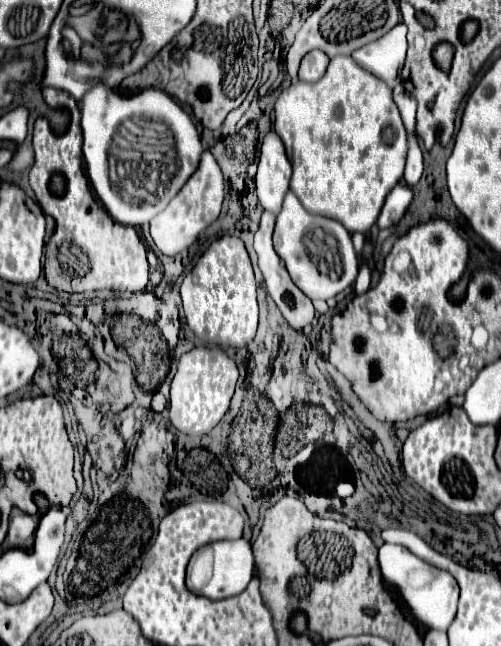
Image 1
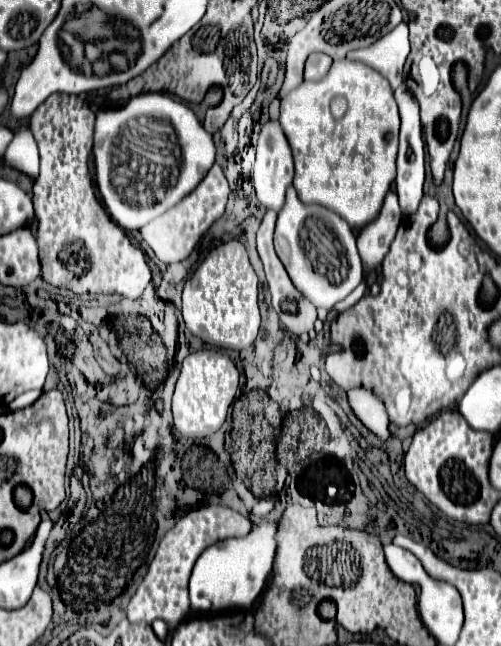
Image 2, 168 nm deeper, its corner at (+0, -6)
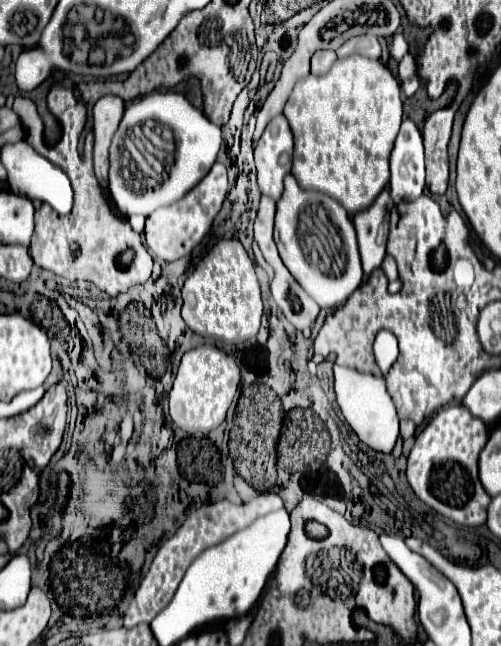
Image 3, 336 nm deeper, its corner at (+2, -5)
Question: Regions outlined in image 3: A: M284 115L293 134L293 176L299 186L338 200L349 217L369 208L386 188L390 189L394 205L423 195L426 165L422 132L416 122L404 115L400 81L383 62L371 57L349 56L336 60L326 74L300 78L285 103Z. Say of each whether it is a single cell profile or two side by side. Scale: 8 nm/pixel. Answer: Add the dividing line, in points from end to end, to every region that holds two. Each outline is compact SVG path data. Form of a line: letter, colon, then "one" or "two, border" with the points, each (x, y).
A: two, border (404, 115), (401, 118), (400, 126), (393, 142), (394, 145), (389, 154), (389, 187)

